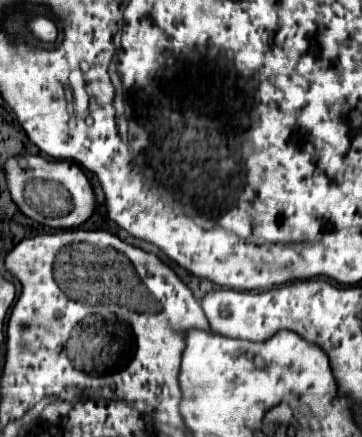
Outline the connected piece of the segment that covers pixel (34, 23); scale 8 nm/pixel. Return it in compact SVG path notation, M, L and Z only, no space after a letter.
M34 17L30 21L30 31L40 39L40 41L54 41L58 35L56 23L48 17Z

